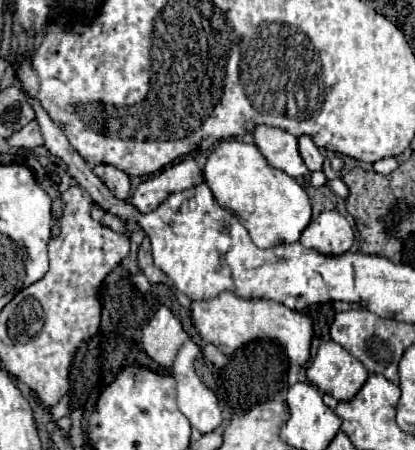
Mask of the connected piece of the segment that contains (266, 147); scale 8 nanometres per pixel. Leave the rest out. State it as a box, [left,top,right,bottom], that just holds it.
[252,126,308,178]

